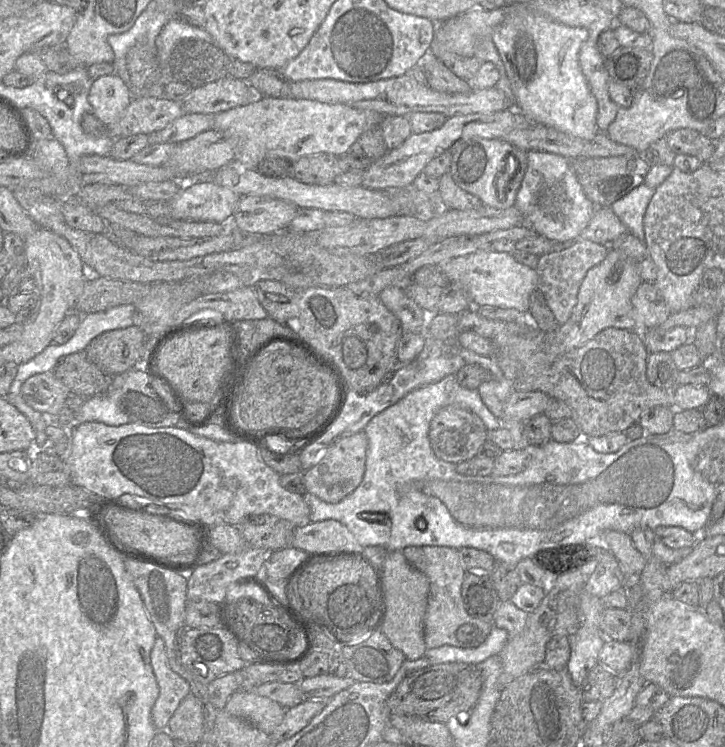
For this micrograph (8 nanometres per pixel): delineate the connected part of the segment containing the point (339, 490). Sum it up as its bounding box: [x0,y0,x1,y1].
[304,431,368,503]

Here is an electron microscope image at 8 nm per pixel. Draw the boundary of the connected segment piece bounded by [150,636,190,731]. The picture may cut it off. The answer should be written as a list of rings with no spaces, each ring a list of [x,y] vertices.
[[[157,636],[150,653],[151,665],[159,686],[151,718],[157,731],[166,730],[181,701],[190,693],[189,683],[169,666],[164,640]]]

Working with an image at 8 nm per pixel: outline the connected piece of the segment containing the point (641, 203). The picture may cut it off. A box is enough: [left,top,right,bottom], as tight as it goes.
[610,184,654,243]

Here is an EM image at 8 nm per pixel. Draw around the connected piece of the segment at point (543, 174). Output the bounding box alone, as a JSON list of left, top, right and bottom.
[515,150,595,242]

